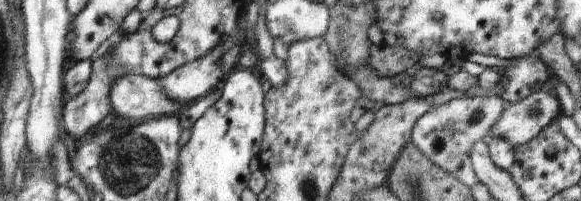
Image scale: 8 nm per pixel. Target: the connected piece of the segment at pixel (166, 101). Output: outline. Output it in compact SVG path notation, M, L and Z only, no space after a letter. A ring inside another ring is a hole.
M137 74L124 75L114 83L111 103L116 120L121 123L123 119L123 124L129 119L143 121L166 116L184 107L181 102L168 98L156 79Z

